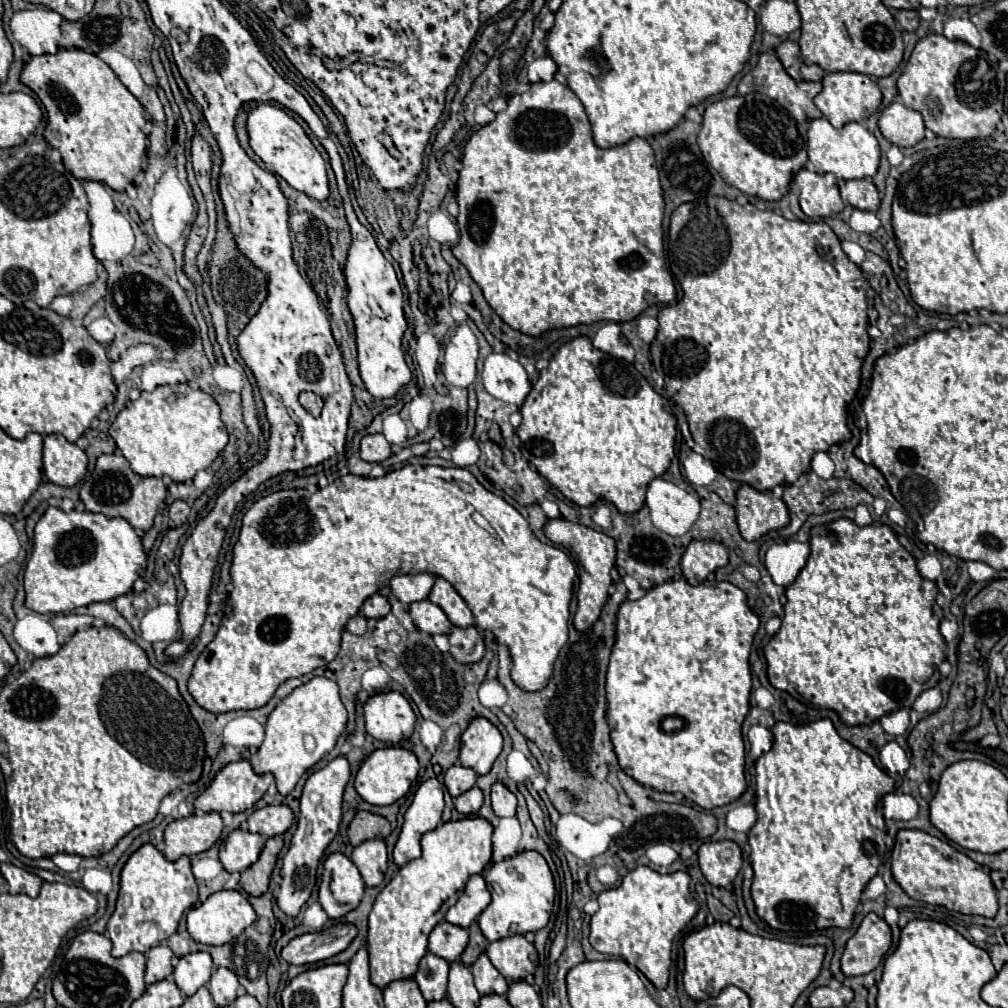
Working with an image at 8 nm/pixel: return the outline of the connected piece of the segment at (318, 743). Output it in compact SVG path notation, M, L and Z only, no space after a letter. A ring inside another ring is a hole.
M316 676L310 682L294 688L290 696L286 696L268 716L266 722L266 738L256 754L256 762L252 762L252 768L256 774L274 774L278 792L282 796L288 796L302 774L312 768L326 752L330 752L336 746L338 736L344 732L348 722L348 714L344 704L340 702L338 684L334 680L328 680L324 676ZM304 736L314 738L314 746L308 748Z

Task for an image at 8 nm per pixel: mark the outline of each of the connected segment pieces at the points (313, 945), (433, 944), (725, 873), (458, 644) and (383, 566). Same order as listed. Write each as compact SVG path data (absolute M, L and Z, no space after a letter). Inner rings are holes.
M336 924L318 934L302 934L294 938L284 950L282 958L290 964L314 964L328 960L340 952L344 952L350 942L356 938L356 926L352 924Z
M440 922L428 938L428 950L444 958L446 962L456 962L464 952L466 944L468 944L468 930L448 922Z
M722 840L722 842L704 842L698 850L700 870L712 886L726 888L734 882L742 868L742 852L736 842ZM730 850L730 858L722 858L720 854Z
M452 628L450 632L450 654L460 664L474 664L480 662L484 656L484 638L482 634L470 628Z
M404 466L382 478L348 474L316 492L282 490L260 498L244 514L230 574L232 614L222 620L216 638L196 660L188 682L188 690L208 712L262 708L284 680L300 678L332 662L346 622L358 614L368 596L400 574L430 574L448 580L470 606L476 628L490 632L510 650L510 676L516 686L524 692L538 692L552 678L556 656L568 640L568 606L576 578L572 560L560 548L542 544L516 508L488 492L468 470L442 466ZM474 512L484 516L490 530L474 522Z

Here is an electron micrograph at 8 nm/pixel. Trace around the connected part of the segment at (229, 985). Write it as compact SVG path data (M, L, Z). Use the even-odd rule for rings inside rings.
M216 968L208 982L208 992L212 994L212 1000L216 1006L230 1006L238 998L240 984L236 980L236 974L228 968Z

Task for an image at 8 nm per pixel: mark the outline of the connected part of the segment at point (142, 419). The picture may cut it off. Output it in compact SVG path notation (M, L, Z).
M188 384L156 386L152 392L142 392L138 400L134 400L130 406L118 412L116 420L110 426L110 436L114 438L116 446L120 448L124 458L130 462L130 468L136 474L158 476L158 478L168 476L174 482L192 480L196 472L208 468L228 444L228 430L220 418L218 402L210 394L202 390L194 390Z

